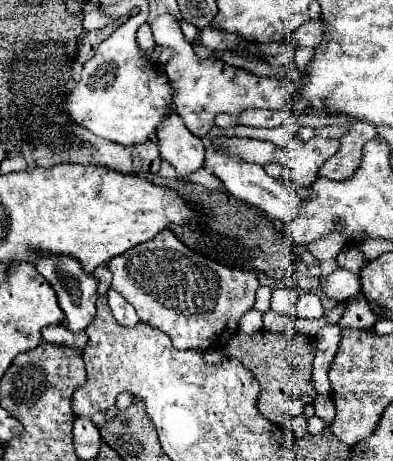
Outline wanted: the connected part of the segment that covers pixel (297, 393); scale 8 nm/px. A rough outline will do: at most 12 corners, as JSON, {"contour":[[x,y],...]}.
{"contour":[[296,329],[238,331],[224,355],[260,381],[258,411],[318,397],[316,339]]}

